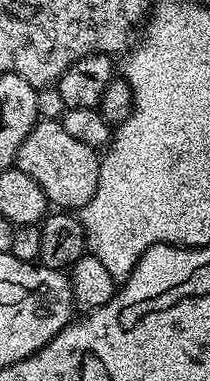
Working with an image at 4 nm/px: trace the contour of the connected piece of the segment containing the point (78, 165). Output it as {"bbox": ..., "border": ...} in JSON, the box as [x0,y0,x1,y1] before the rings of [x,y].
{"bbox":[16,119,100,209],"border":[[[42,119],[24,137],[24,145],[20,145],[16,166],[40,189],[44,189],[47,200],[54,203],[58,209],[81,209],[92,201],[96,193],[96,185],[100,177],[100,155],[95,148],[83,145],[81,141],[76,141],[76,137],[65,131],[62,122],[56,119]]]}

